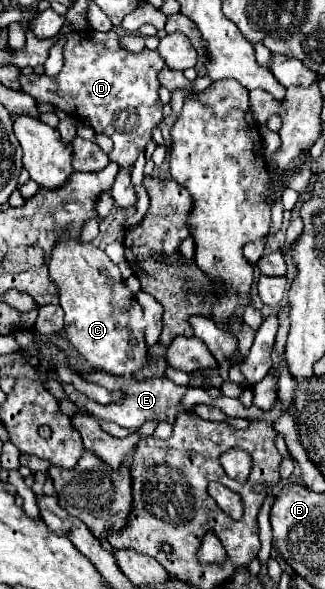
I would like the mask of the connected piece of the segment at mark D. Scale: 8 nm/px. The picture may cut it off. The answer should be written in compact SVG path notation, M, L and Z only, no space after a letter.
M77 30L77 32L71 32L67 34L65 38L65 50L63 50L63 56L65 56L65 62L63 62L63 70L51 78L47 74L19 74L19 84L21 84L21 90L31 94L37 102L49 102L53 106L57 106L59 110L63 110L65 114L77 118L77 120L89 120L89 124L93 126L93 130L97 134L103 134L107 138L113 140L113 154L109 154L109 158L113 162L117 162L121 166L117 178L115 178L115 184L113 184L113 190L111 190L111 196L115 200L117 206L121 208L127 208L127 206L133 206L137 202L137 196L133 192L133 186L131 186L131 168L133 168L133 162L137 160L137 154L151 142L151 132L159 126L159 122L163 120L163 114L161 114L161 100L157 96L157 90L159 90L159 72L163 70L165 62L161 58L161 54L157 50L149 50L149 48L143 48L141 52L133 54L133 52L127 52L123 48L119 48L119 36L115 30L109 30L109 32L97 32L97 30Z

